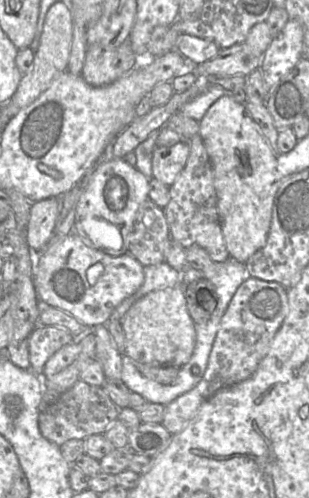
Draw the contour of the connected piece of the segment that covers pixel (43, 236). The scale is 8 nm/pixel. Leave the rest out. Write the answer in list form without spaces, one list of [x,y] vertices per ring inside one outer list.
[[[51,197],[32,202],[25,228],[25,239],[32,252],[37,252],[50,239],[60,213],[60,198]]]

